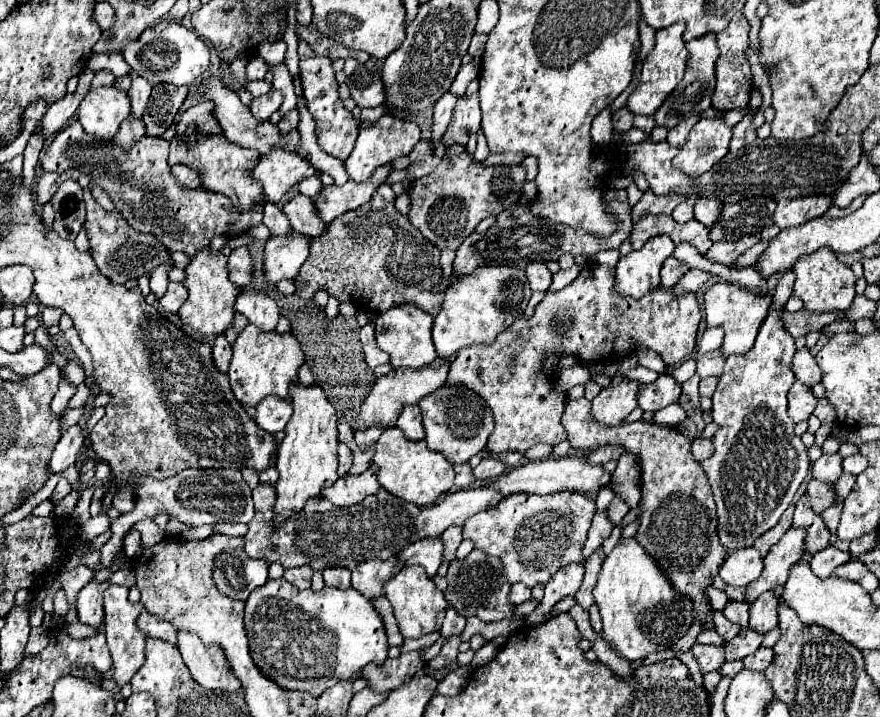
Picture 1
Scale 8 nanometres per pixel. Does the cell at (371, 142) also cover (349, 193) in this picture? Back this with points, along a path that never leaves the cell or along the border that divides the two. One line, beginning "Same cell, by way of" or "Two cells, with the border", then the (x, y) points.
Two cells, with the border (350, 180), (362, 183), (370, 179), (378, 168), (381, 168), (383, 165), (392, 164)

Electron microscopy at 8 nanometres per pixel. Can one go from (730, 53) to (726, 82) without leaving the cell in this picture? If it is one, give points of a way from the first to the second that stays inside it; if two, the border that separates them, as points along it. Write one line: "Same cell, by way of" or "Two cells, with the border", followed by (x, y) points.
Same cell, by way of (728, 69)

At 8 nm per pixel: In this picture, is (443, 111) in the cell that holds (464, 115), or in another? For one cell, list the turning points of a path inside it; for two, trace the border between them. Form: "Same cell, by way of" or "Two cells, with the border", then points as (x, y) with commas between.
Two cells, with the border (441, 142), (451, 122), (458, 98)

